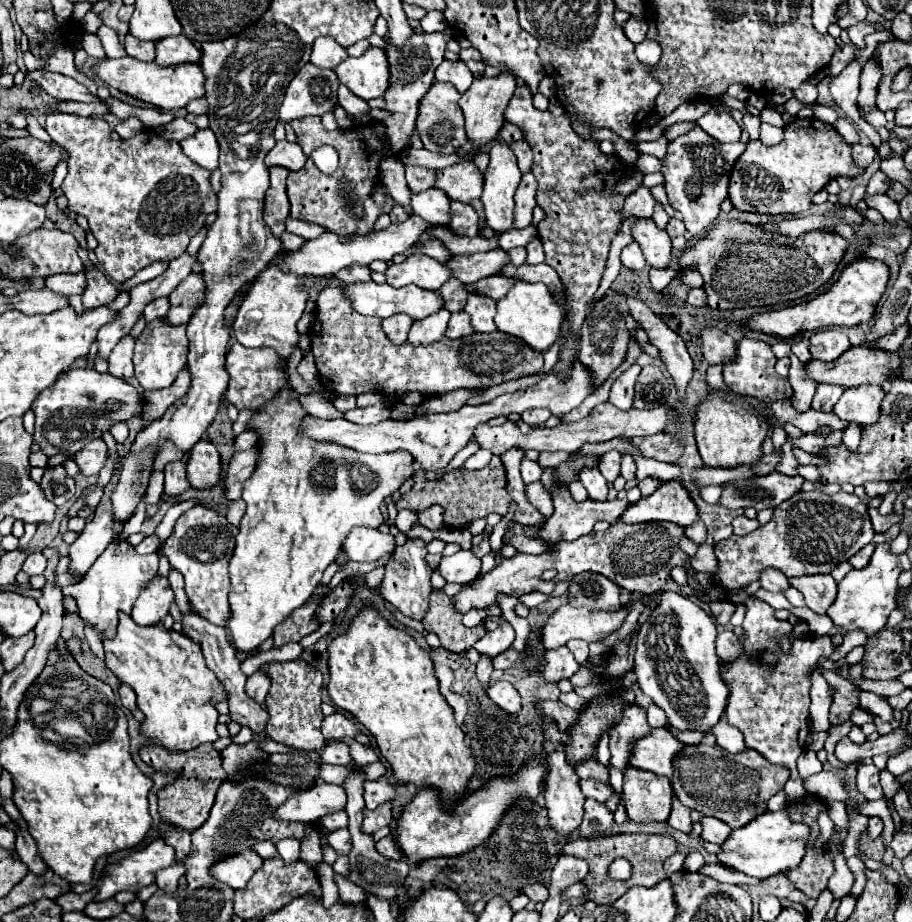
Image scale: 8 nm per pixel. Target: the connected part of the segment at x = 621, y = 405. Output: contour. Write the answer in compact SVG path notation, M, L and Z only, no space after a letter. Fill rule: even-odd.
M632 364L626 372L622 372L612 388L610 388L610 398L608 402L614 404L618 410L630 410L632 408L632 402L634 402L634 382L640 374L640 366L638 364Z

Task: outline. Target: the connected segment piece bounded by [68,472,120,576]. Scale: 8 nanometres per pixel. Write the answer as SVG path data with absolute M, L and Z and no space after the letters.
M116 472L112 476L112 482L106 486L102 502L94 512L94 520L86 524L84 532L68 548L68 558L70 558L68 574L84 576L88 568L94 564L94 560L100 556L100 552L104 552L104 548L112 542L112 538L120 530L120 524L114 522L114 516L110 510L110 494L116 488L118 478L120 478L120 472Z

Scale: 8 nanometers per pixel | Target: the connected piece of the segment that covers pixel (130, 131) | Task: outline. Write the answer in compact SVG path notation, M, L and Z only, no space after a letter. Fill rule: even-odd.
M135 117L123 120L115 127L115 131L121 139L130 139L139 132L139 130L142 131L144 129L143 123Z

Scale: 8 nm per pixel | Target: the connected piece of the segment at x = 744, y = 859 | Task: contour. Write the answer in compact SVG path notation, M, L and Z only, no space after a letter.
M788 810L764 812L764 814L756 816L756 820L748 822L744 828L732 830L732 834L724 842L724 846L720 846L718 860L726 868L732 868L746 876L764 880L768 876L788 872L800 864L804 850L806 850L808 834L810 834L810 828L806 824L790 822Z

